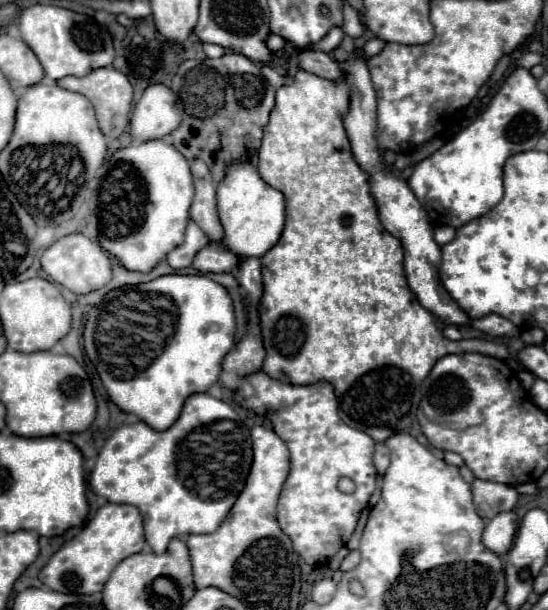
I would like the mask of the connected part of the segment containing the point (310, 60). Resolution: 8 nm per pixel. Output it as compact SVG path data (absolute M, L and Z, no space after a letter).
M313 50L301 52L299 54L299 68L307 70L311 74L317 74L321 78L329 78L329 80L345 76L339 70L339 64L329 54L325 54L325 52L313 52Z

